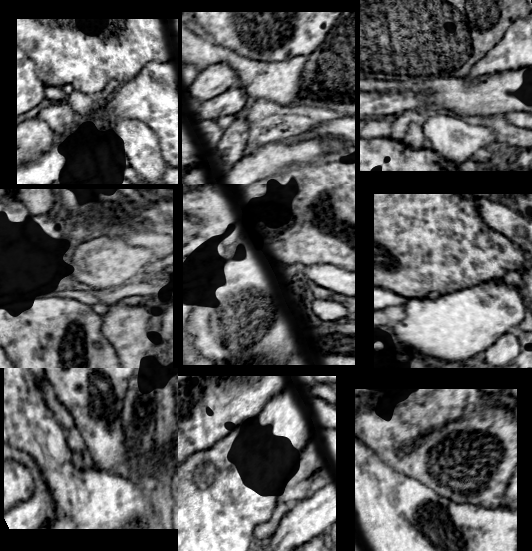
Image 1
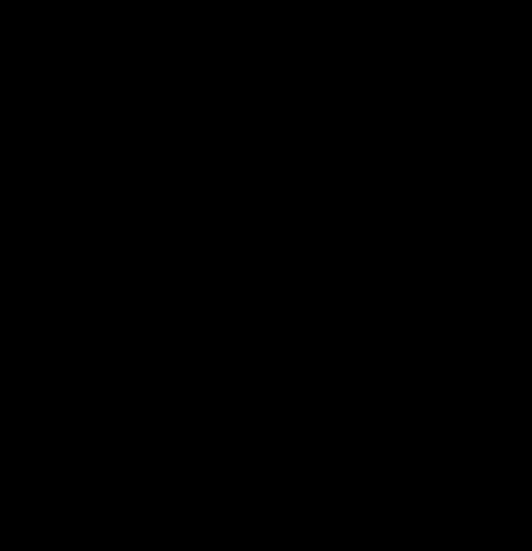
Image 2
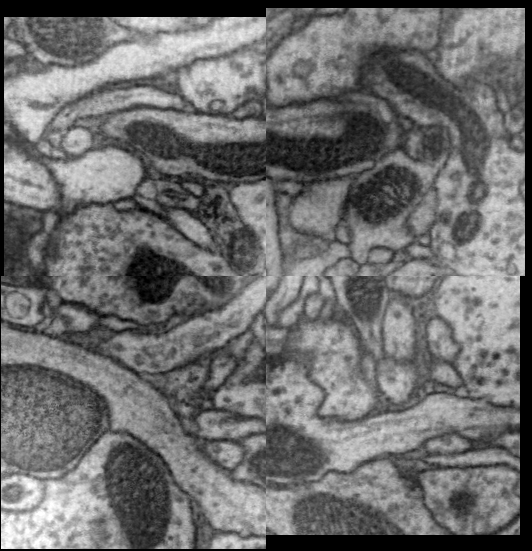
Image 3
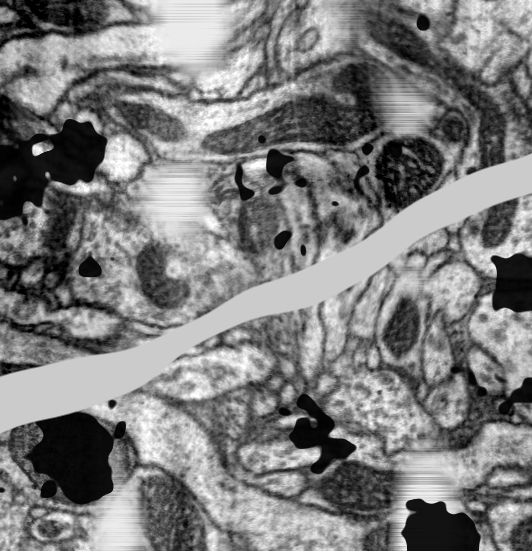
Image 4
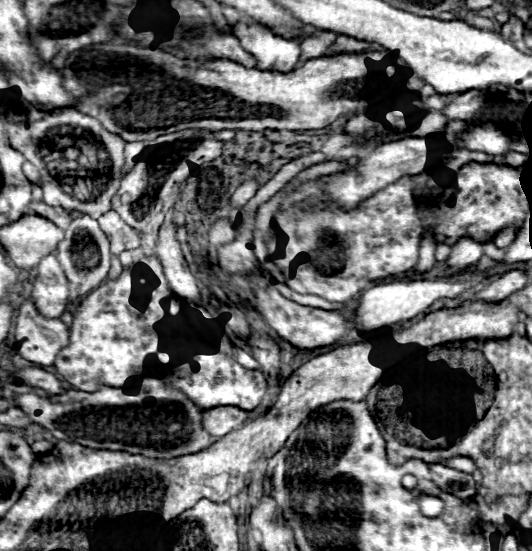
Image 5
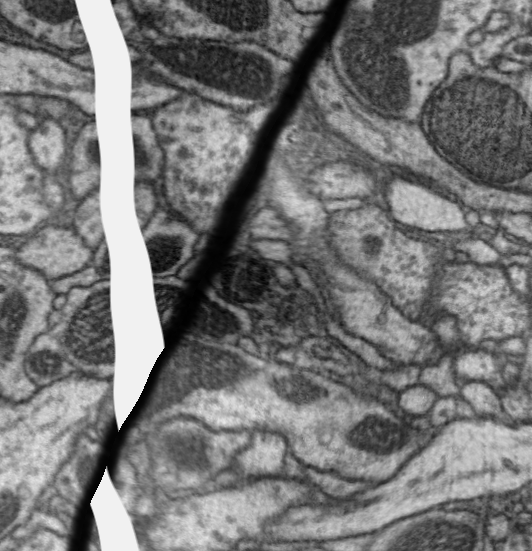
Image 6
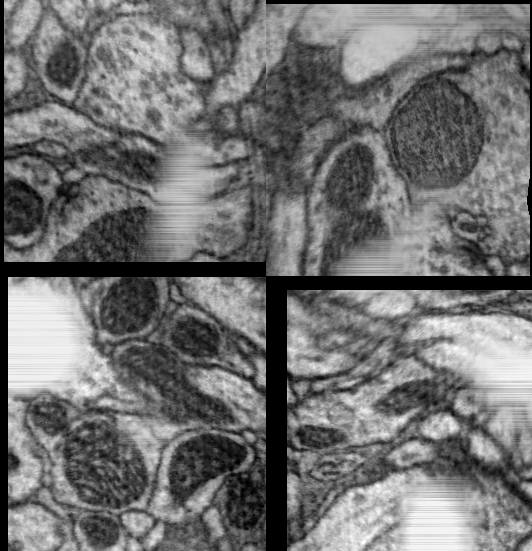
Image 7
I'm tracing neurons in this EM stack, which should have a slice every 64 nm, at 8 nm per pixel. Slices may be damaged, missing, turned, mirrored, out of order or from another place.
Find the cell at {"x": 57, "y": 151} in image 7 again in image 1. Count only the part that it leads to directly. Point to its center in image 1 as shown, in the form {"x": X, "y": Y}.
{"x": 26, "y": 141}

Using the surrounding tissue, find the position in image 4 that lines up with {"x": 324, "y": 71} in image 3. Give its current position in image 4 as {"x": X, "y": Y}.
{"x": 326, "y": 40}

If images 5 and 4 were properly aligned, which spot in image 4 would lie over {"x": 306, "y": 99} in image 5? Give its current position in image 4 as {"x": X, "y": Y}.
{"x": 181, "y": 131}

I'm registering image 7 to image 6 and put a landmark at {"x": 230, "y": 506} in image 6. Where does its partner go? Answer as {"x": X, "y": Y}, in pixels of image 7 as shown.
{"x": 237, "y": 313}

